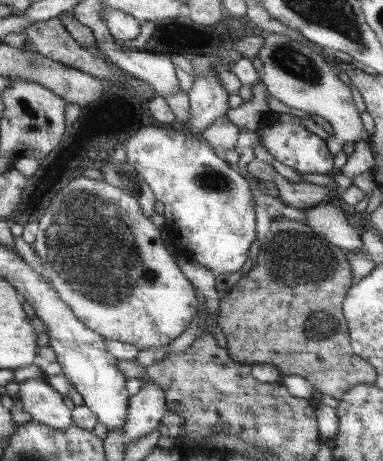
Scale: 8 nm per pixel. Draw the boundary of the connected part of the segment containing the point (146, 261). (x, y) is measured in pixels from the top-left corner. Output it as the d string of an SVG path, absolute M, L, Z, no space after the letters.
M80 176L74 178L65 188L62 188L56 197L48 204L45 213L38 221L38 231L35 234L35 241L32 244L36 256L42 259L42 274L50 281L55 289L59 292L60 298L64 300L75 311L75 314L91 327L92 330L102 334L108 340L118 340L118 342L126 342L126 344L134 344L138 350L148 350L148 348L158 348L167 346L175 338L178 338L192 322L192 318L198 312L198 300L196 300L196 292L194 285L182 274L174 256L166 250L166 246L160 240L160 230L154 226L154 222L140 210L140 202L134 195L126 194L120 187L111 186L100 180L91 180Z

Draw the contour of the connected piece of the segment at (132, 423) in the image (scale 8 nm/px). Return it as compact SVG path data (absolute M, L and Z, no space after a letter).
M142 380L140 392L132 396L128 424L124 424L123 428L127 442L140 440L142 436L156 431L162 417L168 413L162 386Z

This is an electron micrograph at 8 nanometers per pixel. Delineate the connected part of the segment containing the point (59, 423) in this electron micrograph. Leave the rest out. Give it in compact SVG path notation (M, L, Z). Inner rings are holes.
M40 378L20 382L17 396L22 401L23 409L36 422L55 427L56 430L70 429L74 424L74 417L64 404L64 398Z

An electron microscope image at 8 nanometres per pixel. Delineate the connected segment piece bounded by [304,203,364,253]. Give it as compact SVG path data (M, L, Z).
M320 203L318 206L304 210L307 224L320 233L324 240L346 252L362 251L364 244L361 235L348 224L348 214L331 203Z

